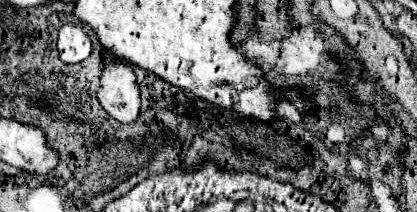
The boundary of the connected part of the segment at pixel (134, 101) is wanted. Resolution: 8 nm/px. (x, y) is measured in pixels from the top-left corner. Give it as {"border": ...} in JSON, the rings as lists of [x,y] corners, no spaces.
{"border":[[[115,61],[102,67],[98,101],[102,109],[116,121],[136,121],[140,113],[140,87],[132,65]]]}

